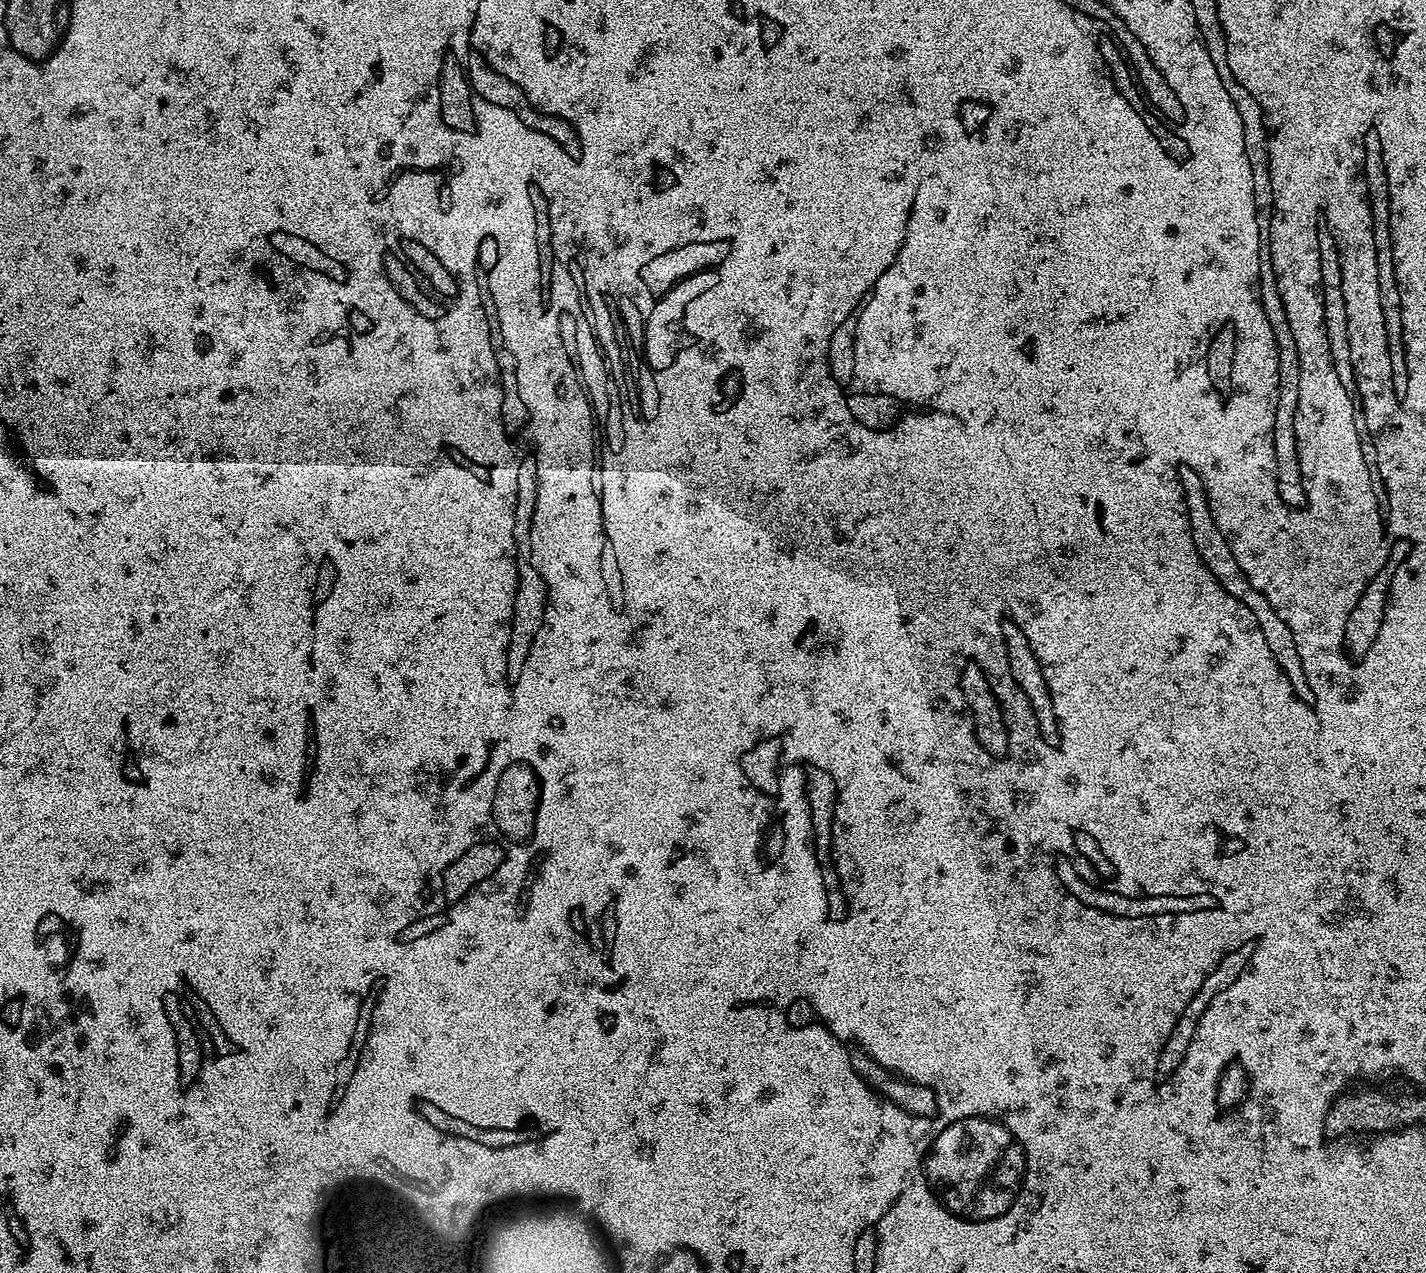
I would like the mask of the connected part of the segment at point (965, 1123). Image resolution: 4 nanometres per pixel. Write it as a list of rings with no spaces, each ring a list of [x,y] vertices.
[[[967,1116],[946,1126],[946,1130],[932,1139],[932,1147],[924,1158],[924,1173],[941,1204],[953,1216],[960,1216],[963,1220],[989,1220],[995,1216],[1004,1216],[1006,1210],[1010,1210],[1024,1178],[1024,1172],[1020,1169],[1023,1152],[1016,1152],[1018,1145],[1012,1131],[1003,1122],[986,1116]]]

